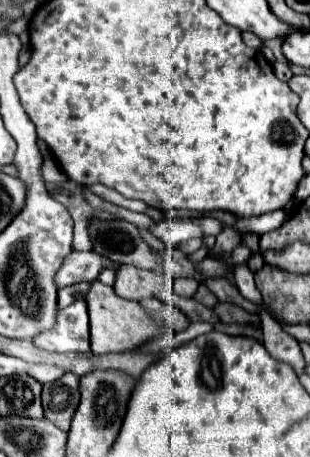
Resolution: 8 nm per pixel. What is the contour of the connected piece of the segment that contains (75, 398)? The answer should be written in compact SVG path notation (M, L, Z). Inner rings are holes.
M67 373L57 381L43 385L45 417L59 429L69 431L73 413L79 407L79 377Z

